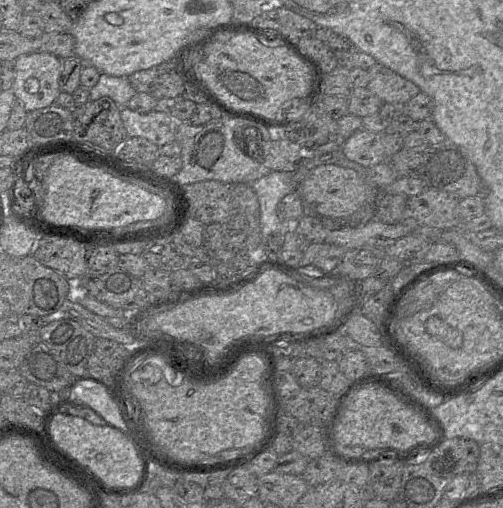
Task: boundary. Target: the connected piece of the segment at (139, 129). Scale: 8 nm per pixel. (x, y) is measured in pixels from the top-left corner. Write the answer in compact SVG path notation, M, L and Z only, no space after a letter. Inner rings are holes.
M122 107L121 118L128 137L146 138L157 146L163 146L176 139L179 121L170 113L157 110L139 113Z

